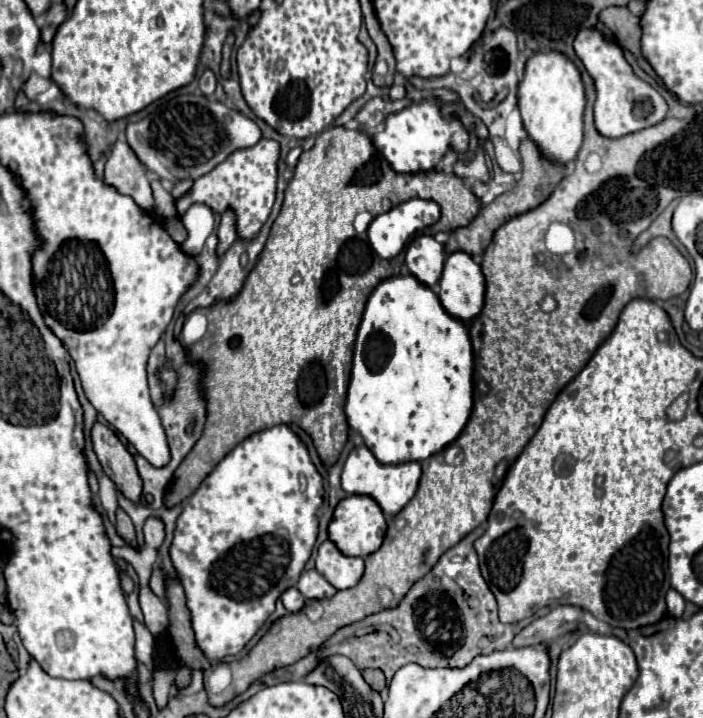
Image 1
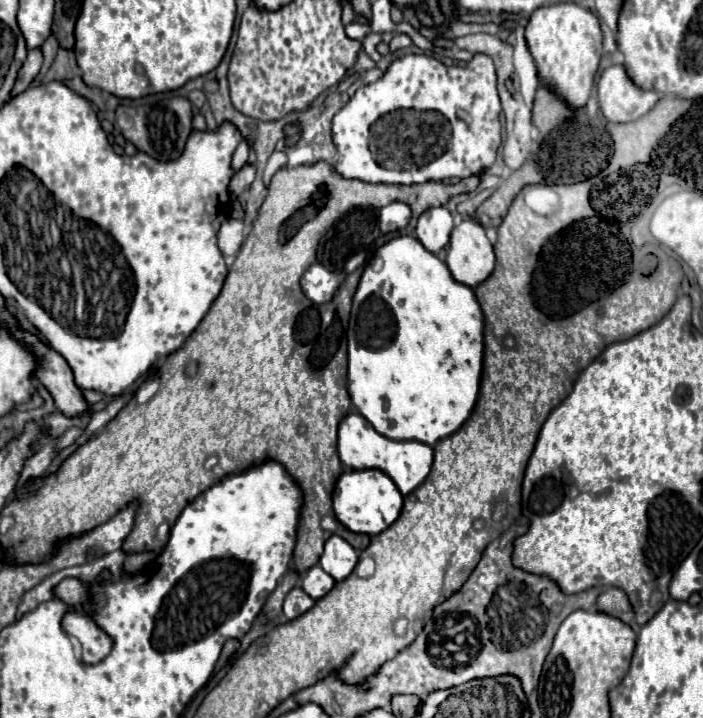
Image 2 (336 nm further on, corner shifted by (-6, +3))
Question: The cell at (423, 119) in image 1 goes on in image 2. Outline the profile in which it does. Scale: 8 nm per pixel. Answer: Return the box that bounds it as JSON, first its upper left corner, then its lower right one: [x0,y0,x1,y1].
[333,54,501,184]

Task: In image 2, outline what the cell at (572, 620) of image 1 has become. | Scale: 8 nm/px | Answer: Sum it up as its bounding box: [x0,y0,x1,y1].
[597,588,633,624]

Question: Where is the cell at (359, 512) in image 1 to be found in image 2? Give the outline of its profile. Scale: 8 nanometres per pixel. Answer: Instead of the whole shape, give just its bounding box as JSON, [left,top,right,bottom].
[333,470,403,536]

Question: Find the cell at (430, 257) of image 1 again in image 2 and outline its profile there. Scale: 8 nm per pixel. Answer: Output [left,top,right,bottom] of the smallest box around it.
[415,206,453,254]

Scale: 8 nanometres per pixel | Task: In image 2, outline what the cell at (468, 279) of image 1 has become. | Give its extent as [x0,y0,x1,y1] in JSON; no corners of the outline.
[445,220,495,288]

